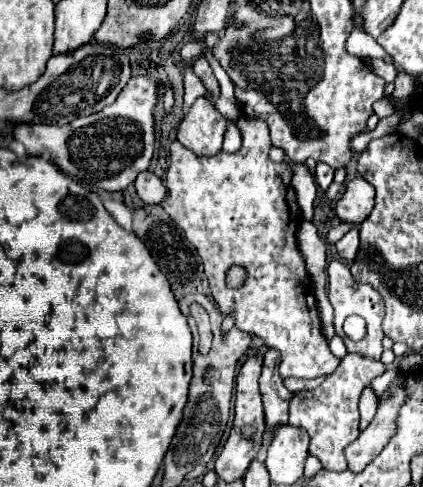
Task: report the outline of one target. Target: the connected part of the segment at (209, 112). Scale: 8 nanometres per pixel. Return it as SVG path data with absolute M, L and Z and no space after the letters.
M198 97L182 123L176 139L196 155L216 155L222 149L222 139L228 121L216 111L208 97Z

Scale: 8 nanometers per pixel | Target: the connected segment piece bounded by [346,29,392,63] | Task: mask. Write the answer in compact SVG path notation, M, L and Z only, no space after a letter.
M354 29L346 41L346 53L350 55L356 55L360 59L368 59L368 57L382 57L384 61L390 61L392 59L388 57L388 53L384 53L384 49L376 43L374 37L370 37L368 33L360 33L358 29Z

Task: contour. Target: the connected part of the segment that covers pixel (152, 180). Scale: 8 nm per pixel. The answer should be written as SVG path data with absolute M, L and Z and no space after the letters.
M144 171L136 177L136 193L144 203L162 203L166 197L166 187L152 171Z

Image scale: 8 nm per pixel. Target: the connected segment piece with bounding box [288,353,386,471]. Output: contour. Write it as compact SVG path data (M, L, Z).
M348 353L340 361L340 367L320 387L312 391L300 391L292 397L288 423L308 431L310 453L320 459L324 469L332 469L332 471L348 469L344 449L360 435L360 413L358 413L360 393L366 385L370 385L374 377L378 377L384 371L386 367L380 361Z

